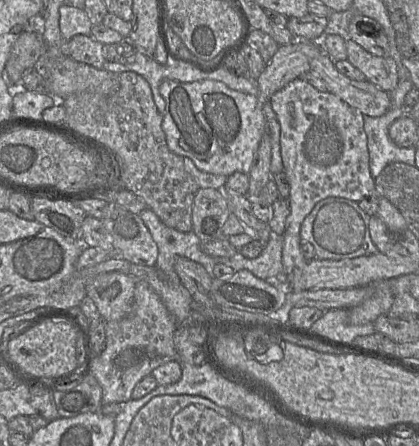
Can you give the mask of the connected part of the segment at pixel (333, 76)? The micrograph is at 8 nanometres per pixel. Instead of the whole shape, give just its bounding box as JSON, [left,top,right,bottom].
[310,41,391,117]

